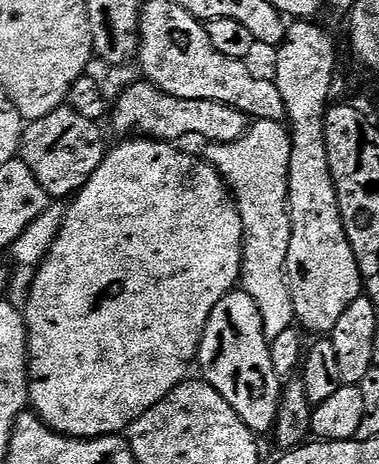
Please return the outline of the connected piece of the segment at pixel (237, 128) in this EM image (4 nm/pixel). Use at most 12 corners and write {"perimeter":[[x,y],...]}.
{"perimeter":[[135,82],[110,108],[128,138],[213,144],[250,118],[229,104],[174,98]]}

